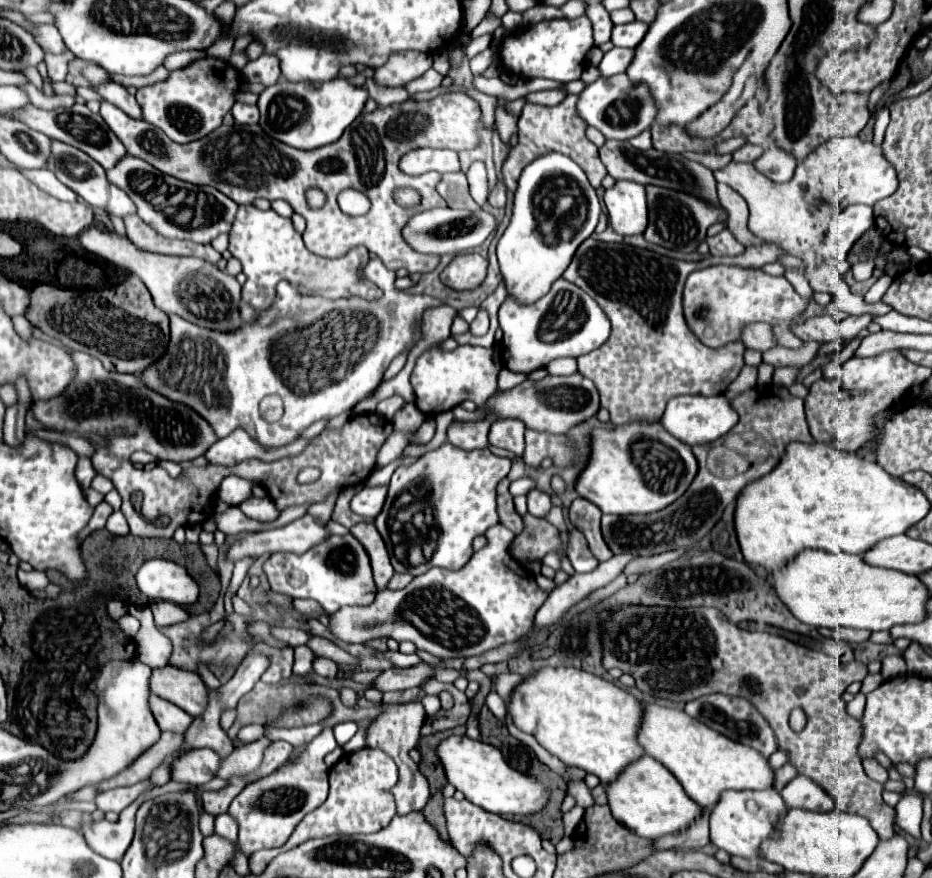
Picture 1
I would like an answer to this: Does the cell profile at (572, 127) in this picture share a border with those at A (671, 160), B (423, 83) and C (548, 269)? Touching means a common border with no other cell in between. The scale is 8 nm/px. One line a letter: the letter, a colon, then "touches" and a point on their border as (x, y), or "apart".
A: touches (602, 161)
B: apart
C: touches (573, 161)

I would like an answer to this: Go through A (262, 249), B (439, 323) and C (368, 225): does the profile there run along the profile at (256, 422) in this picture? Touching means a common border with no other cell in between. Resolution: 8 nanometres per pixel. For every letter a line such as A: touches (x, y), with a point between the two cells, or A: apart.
A: touches (328, 297)
B: touches (420, 323)
C: touches (382, 263)

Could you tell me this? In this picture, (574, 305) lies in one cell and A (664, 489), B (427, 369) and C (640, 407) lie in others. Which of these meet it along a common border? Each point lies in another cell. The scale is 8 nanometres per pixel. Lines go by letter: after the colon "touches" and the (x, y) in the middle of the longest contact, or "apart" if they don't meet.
A: apart
B: touches (499, 356)
C: touches (599, 307)

